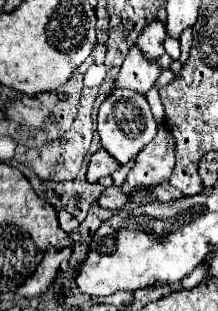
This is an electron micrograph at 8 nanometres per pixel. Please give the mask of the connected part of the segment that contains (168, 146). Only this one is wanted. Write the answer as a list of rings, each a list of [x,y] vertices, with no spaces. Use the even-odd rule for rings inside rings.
[[[163,124],[159,126],[159,132],[153,138],[153,142],[143,150],[143,154],[135,158],[135,164],[129,170],[121,192],[131,196],[141,188],[147,190],[161,182],[167,182],[175,164],[173,150],[175,150],[175,138],[171,136],[169,128]]]

